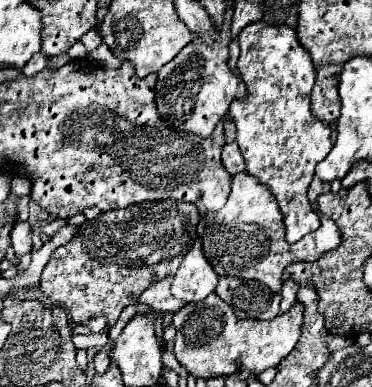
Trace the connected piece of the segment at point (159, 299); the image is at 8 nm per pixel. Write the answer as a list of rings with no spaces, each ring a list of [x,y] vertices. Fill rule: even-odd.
[[[173,276],[163,278],[163,280],[159,280],[157,284],[151,284],[151,286],[141,294],[141,300],[139,300],[139,302],[151,306],[155,312],[171,312],[171,314],[175,314],[177,310],[181,310],[181,308],[183,308],[183,302],[177,300],[177,298],[173,298],[171,292],[169,292],[169,288],[171,288],[171,278],[173,278]]]

